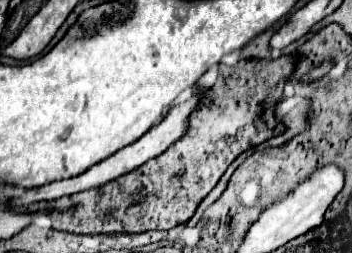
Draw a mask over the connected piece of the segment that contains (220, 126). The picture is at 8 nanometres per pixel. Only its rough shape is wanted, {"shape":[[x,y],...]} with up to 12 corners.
{"shape":[[220,65],[186,137],[46,205],[70,233],[188,221],[274,115],[298,65]]}

